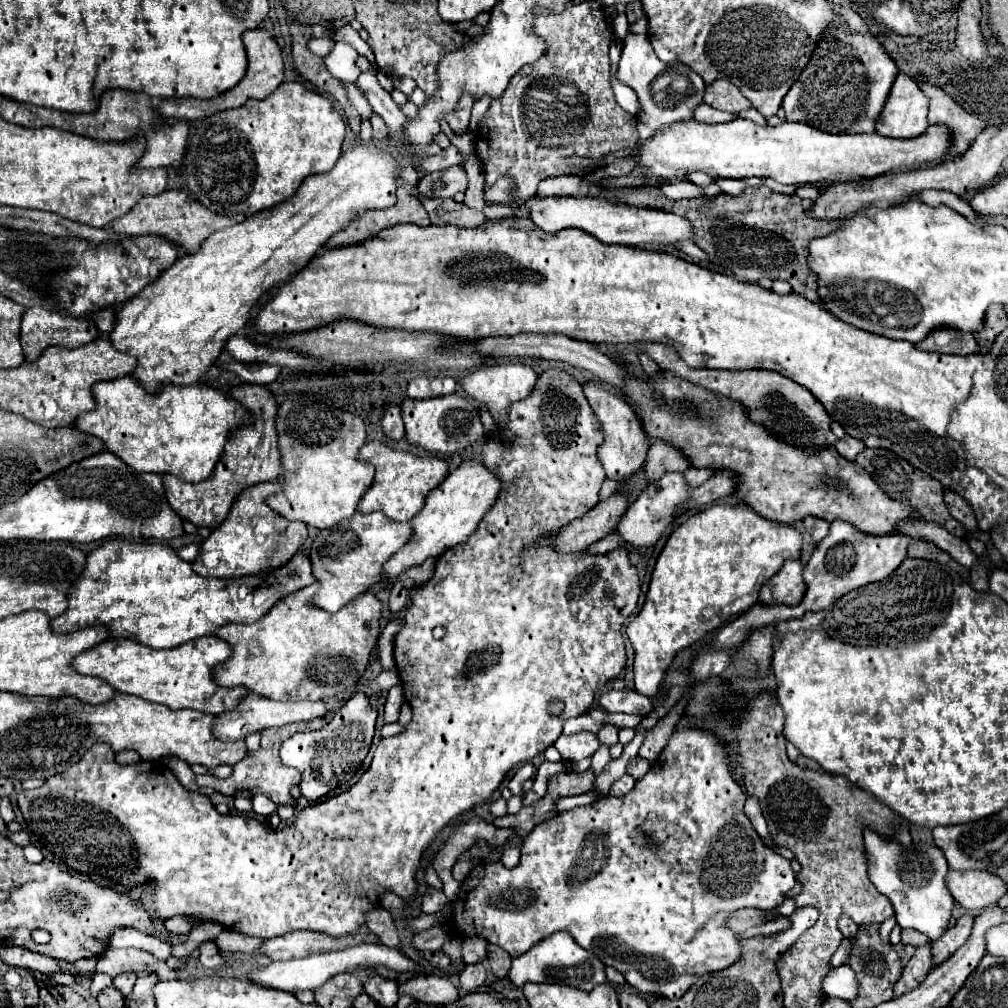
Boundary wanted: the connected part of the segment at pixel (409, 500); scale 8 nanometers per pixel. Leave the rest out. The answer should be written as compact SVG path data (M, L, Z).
M372 440L360 448L358 454L362 460L368 460L376 468L374 484L368 488L368 492L362 496L358 510L360 512L384 512L388 518L404 522L412 520L420 508L424 506L424 500L432 488L436 488L446 476L448 476L448 462L436 456L416 456L406 450L394 450L382 440Z

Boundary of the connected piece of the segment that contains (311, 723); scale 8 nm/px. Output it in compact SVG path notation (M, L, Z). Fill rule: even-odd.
M316 718L316 720L308 720L308 722L294 722L294 724L288 724L288 726L282 726L282 728L264 728L260 734L262 734L262 742L260 742L260 748L252 754L248 754L244 760L240 760L238 764L234 764L232 768L232 774L226 778L226 780L220 780L220 778L214 778L210 774L202 774L202 776L196 776L196 782L198 786L210 786L214 788L216 792L224 794L224 796L230 796L230 798L252 798L256 796L258 792L260 794L266 794L270 800L274 800L276 804L290 804L290 806L296 806L296 802L292 800L290 796L290 788L300 784L300 772L296 768L290 768L290 766L284 766L278 758L278 746L290 738L292 734L296 732L308 732L308 730L320 730L322 726L326 726L326 720L324 718Z

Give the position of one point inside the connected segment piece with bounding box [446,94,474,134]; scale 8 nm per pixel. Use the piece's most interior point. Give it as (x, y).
(458, 120)

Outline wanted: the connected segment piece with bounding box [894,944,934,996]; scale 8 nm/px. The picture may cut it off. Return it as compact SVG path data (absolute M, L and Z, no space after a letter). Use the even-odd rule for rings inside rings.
M930 944L918 946L916 952L914 952L914 956L908 960L906 968L902 970L902 976L896 982L896 986L894 986L894 994L902 996L902 994L914 990L926 978L926 974L932 968L934 968L932 966L932 946Z

